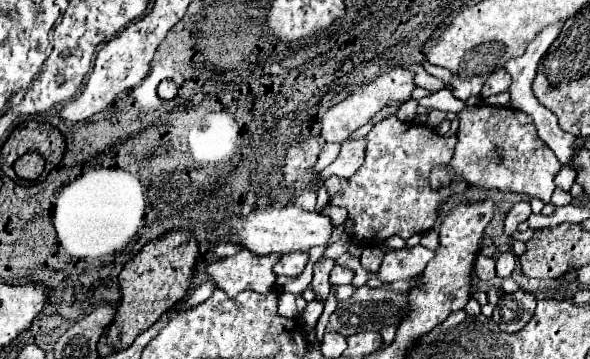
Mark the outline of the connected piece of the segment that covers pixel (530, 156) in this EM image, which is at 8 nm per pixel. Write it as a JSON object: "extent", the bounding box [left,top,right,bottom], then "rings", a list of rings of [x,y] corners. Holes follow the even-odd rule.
{"extent":[432,107,560,203],"rings":[[[464,107],[458,113],[458,143],[454,157],[448,167],[436,167],[432,171],[432,187],[448,183],[454,175],[462,175],[464,181],[474,185],[484,185],[486,189],[500,189],[512,193],[524,193],[530,197],[538,197],[544,203],[550,203],[554,185],[554,175],[560,169],[560,161],[554,151],[538,137],[532,117],[508,109],[508,107]],[[520,175],[520,183],[518,183]]]}

